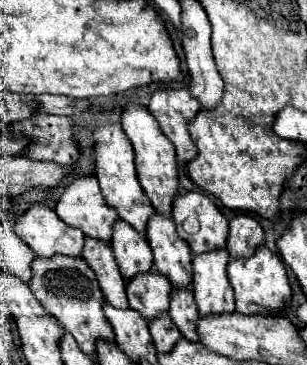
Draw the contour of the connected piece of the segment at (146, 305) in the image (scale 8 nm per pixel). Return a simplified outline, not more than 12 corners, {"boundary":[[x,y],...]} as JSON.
{"boundary":[[146,272],[126,282],[130,308],[146,320],[168,310],[170,280]]}

